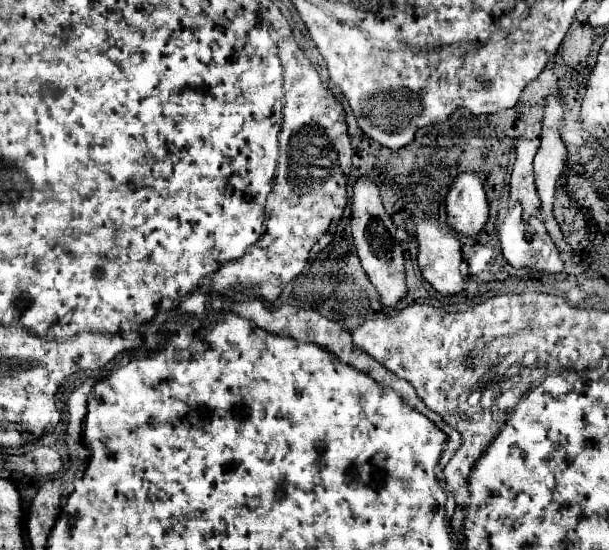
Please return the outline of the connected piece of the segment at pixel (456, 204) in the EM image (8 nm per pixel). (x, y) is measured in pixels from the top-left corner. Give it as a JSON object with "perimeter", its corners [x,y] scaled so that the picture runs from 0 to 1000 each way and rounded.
{"perimeter":[[[757,311],[750,318],[731,358],[731,373],[737,409],[770,431],[783,427],[803,395],[796,344],[780,311]]]}

